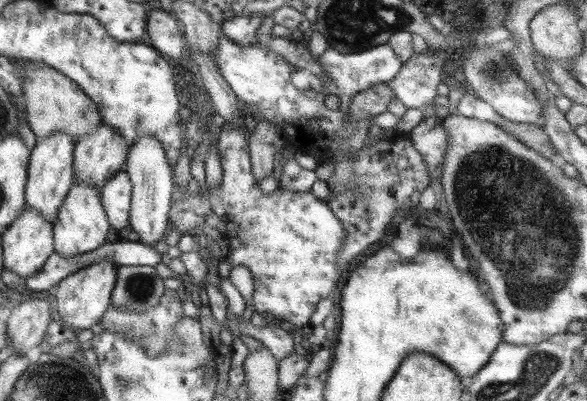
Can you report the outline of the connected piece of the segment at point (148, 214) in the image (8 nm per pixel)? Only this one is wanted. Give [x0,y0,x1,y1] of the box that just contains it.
[123,135,175,247]

